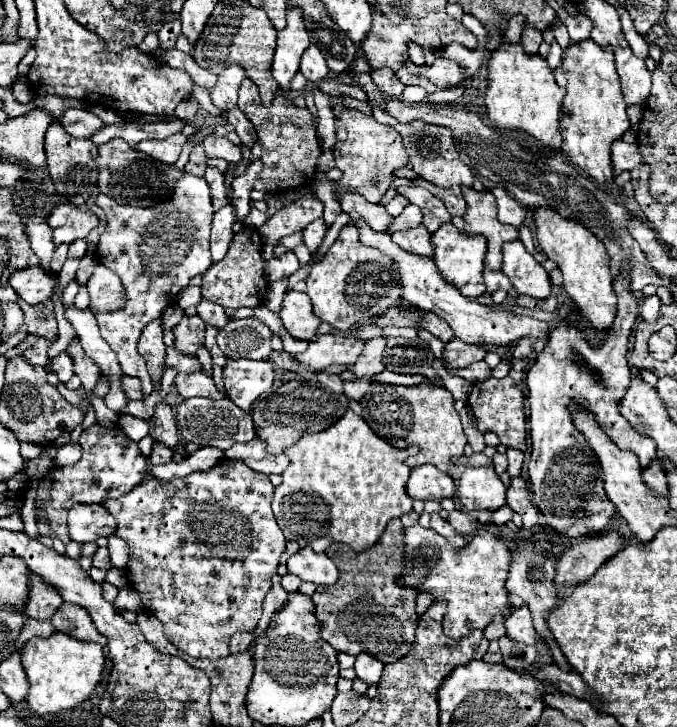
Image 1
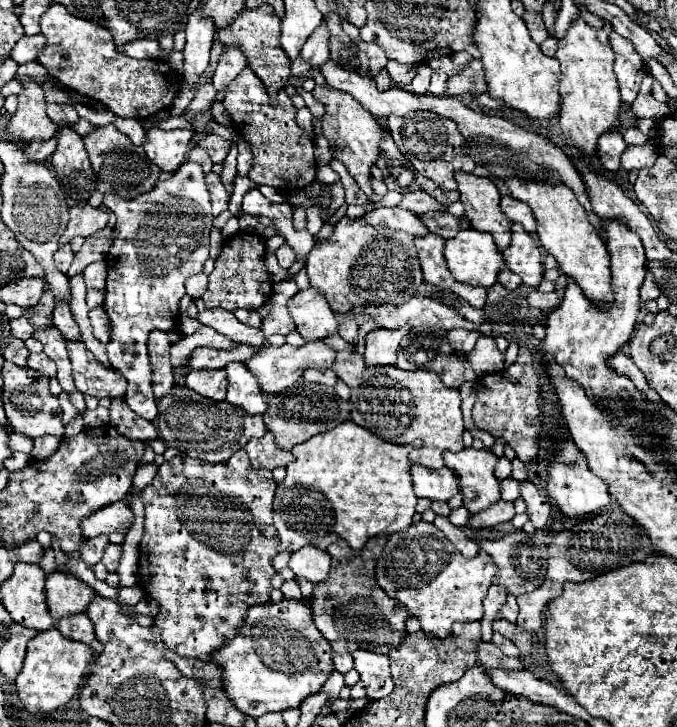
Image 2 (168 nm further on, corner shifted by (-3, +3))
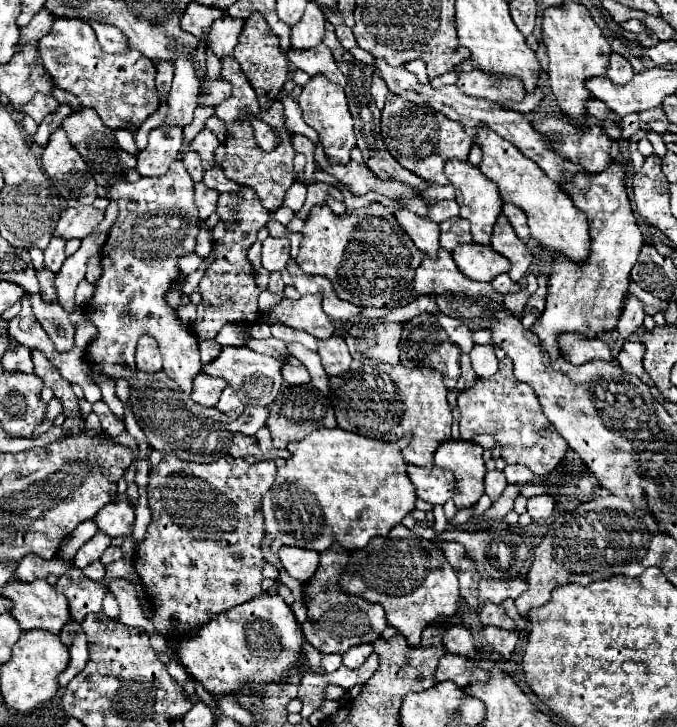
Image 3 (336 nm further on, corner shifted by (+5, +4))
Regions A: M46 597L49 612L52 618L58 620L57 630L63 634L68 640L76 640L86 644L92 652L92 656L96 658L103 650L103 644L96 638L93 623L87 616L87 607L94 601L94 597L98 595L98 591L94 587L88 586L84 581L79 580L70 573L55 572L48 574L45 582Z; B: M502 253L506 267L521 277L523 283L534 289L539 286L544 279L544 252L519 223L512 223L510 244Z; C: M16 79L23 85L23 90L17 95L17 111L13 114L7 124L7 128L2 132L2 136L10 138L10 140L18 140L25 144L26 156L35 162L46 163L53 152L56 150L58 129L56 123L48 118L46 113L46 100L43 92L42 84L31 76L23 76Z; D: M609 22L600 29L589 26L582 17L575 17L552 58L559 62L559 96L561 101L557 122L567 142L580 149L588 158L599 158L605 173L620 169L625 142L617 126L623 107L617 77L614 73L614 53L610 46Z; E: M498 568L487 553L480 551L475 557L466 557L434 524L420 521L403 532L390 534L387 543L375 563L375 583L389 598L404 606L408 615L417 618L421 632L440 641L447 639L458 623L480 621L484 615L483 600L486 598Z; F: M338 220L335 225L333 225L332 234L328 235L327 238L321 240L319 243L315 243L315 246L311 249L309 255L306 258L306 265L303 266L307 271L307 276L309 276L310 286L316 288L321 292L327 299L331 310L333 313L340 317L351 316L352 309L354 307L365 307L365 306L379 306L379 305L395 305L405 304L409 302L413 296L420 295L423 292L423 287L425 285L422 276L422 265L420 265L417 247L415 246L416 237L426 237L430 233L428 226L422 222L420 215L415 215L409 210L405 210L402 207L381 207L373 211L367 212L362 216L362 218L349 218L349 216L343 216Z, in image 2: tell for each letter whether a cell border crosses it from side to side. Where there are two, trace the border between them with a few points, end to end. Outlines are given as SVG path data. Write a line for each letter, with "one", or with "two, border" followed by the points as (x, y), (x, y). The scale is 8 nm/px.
A: two, border (85, 613), (62, 617), (58, 621)
B: one
C: two, border (55, 136), (53, 135), (47, 139), (32, 139), (25, 144)
D: two, border (615, 129), (604, 132), (597, 139), (595, 156)
E: one
F: two, border (362, 218), (373, 225), (381, 225), (395, 230), (401, 229), (415, 237)

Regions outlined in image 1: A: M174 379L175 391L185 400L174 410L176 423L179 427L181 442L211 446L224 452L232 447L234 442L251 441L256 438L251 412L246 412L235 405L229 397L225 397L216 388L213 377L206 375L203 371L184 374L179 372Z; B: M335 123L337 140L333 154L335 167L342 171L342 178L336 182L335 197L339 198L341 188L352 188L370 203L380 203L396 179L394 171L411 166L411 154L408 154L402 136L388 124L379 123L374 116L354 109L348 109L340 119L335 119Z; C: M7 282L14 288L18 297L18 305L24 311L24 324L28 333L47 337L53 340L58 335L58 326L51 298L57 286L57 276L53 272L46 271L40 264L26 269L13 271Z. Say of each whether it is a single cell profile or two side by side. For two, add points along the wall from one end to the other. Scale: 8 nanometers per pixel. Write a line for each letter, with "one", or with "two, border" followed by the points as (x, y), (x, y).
A: two, border (225, 397), (215, 399), (204, 396), (192, 396), (185, 399)
B: one
C: two, border (19, 296), (30, 304), (38, 304), (47, 299), (50, 300)

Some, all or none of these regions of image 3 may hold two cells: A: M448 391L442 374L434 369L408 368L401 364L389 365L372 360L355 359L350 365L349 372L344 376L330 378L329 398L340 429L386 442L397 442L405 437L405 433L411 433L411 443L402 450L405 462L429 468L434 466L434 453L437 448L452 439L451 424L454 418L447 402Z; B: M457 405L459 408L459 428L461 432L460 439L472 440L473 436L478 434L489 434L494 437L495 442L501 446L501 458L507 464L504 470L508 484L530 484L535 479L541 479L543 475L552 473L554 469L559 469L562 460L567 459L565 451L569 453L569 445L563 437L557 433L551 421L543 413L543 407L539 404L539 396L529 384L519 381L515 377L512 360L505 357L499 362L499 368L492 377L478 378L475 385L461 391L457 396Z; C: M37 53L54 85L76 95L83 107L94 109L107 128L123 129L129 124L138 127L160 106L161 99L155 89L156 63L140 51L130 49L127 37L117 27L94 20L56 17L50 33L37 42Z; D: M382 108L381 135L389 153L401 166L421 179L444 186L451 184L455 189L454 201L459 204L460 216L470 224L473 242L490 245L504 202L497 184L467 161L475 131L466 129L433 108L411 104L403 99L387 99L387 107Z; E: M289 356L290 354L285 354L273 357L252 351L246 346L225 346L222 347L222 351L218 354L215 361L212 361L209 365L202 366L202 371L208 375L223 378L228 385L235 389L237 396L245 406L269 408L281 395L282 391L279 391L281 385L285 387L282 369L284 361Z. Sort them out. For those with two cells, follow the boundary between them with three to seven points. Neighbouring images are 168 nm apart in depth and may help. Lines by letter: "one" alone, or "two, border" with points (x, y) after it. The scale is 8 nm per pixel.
A: one
B: two, border (507, 464), (523, 464), (536, 477)
C: two, border (88, 22), (98, 44), (106, 52), (121, 53), (130, 49)
D: two, border (466, 161), (450, 158), (443, 165), (444, 175), (450, 183)
E: one

